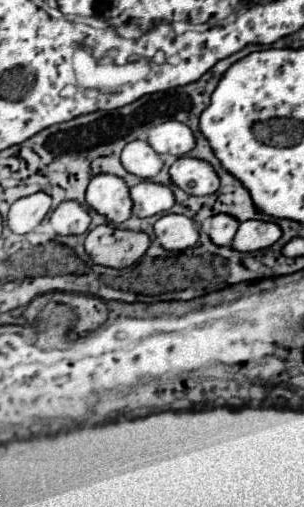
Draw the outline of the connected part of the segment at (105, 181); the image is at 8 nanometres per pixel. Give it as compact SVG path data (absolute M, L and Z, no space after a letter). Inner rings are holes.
M96 175L88 185L86 203L114 223L122 223L132 215L130 187L116 175Z

